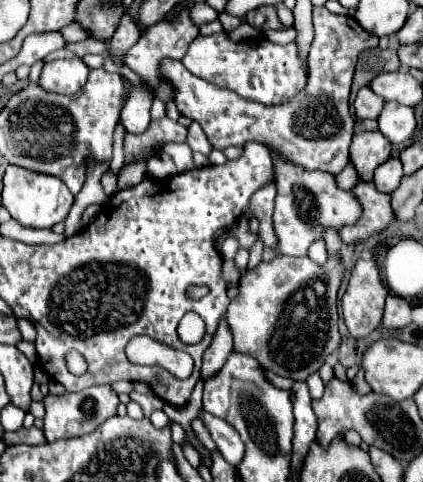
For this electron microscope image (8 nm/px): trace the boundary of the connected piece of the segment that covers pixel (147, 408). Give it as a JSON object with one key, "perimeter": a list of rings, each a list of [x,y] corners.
{"perimeter":[[[133,390],[129,396],[131,396],[131,400],[135,400],[135,402],[137,402],[137,404],[143,408],[143,414],[145,414],[145,418],[149,418],[153,410],[161,410],[161,408],[165,406],[165,402],[163,402],[159,396],[155,396],[153,392],[139,394],[139,392],[135,392],[135,390]]]}

